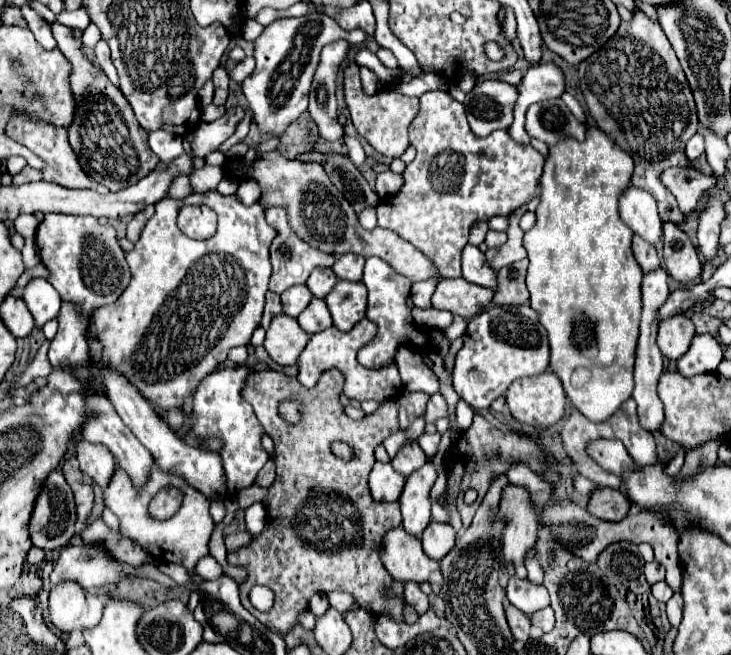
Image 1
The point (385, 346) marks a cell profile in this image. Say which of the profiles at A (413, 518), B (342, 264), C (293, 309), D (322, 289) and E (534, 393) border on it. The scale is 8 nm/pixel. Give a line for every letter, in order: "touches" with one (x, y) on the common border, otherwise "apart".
A: apart
B: touches (362, 269)
C: apart
D: apart
E: apart

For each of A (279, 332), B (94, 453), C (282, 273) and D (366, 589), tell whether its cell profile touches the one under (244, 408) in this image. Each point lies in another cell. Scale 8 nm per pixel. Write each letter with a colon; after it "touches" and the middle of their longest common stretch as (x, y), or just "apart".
A: apart
B: apart
C: apart
D: touches (251, 404)

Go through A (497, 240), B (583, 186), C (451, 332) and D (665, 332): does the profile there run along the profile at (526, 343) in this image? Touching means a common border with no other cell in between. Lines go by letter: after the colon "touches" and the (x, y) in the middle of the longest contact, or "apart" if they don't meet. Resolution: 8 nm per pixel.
A: apart
B: touches (546, 332)
C: touches (465, 329)
D: apart

